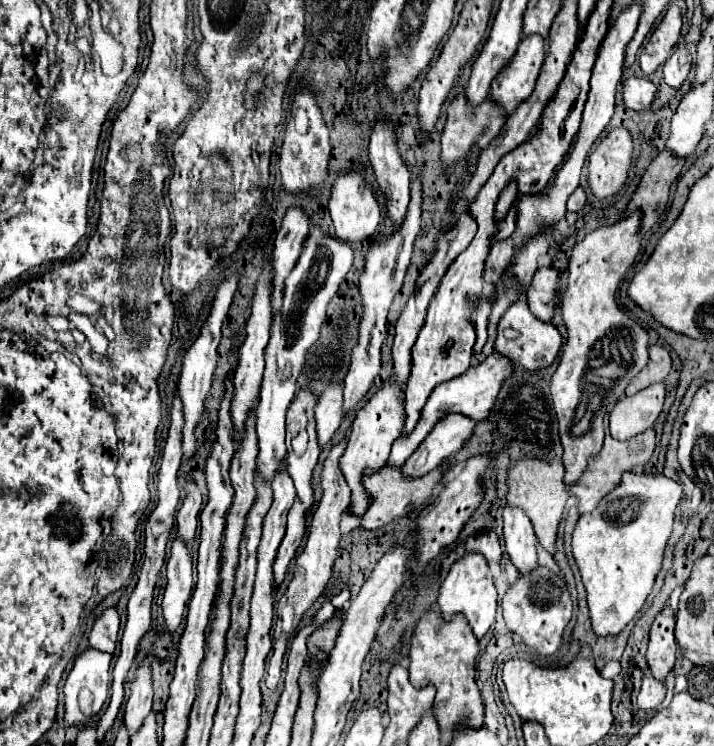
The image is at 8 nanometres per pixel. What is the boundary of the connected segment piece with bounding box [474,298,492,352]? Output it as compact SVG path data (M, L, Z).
M488 298L482 300L478 312L476 312L476 318L474 318L474 326L476 326L476 344L474 344L474 352L480 352L480 348L484 346L484 340L486 340L486 324L488 324L488 314L490 314L490 308L492 308L492 302Z

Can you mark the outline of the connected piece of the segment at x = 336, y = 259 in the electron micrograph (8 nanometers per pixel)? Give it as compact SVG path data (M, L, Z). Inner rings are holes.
M320 222L310 226L310 232L302 244L302 252L296 260L296 266L284 280L284 304L274 314L270 342L264 350L266 370L260 386L260 404L256 408L256 432L258 432L258 472L272 482L276 468L280 468L282 458L286 456L284 444L284 420L286 410L296 394L296 380L304 368L308 348L320 338L320 326L326 320L328 302L336 296L340 282L348 274L354 260L354 250L344 240L326 232Z

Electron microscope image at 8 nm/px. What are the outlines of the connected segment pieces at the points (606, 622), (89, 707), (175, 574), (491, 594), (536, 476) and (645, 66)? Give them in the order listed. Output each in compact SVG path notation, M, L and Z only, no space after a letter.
M624 472L620 484L592 512L578 518L572 532L572 556L586 588L592 630L598 636L620 634L644 606L660 572L674 510L682 496L682 486L666 476Z
M88 646L82 654L76 656L72 670L68 672L68 678L64 682L64 706L66 706L66 724L86 724L92 720L100 710L102 704L108 698L108 686L110 686L110 660L112 654L96 650Z
M176 536L172 542L166 570L168 570L168 580L162 596L162 612L168 630L174 632L182 624L182 616L186 612L194 586L190 548L180 536Z
M480 552L464 554L460 560L456 560L452 564L446 580L440 586L438 606L440 606L440 612L444 614L446 620L450 620L458 612L464 614L468 624L472 626L472 630L476 630L478 640L490 630L490 626L494 624L494 616L496 616L496 588L492 582L488 562Z
M522 458L522 460L514 460L510 470L508 470L508 494L506 494L506 500L510 504L516 504L520 506L528 518L532 520L532 526L534 526L534 532L538 536L538 542L550 552L554 554L556 552L556 530L558 530L558 524L562 520L562 512L564 512L564 504L568 500L568 490L562 482L562 476L564 476L564 466L560 460L554 460L554 462L548 462L548 460L540 460L540 458Z
M670 4L660 26L654 30L652 38L648 40L648 44L640 54L640 66L644 74L654 74L656 68L668 60L672 48L680 40L680 30L682 30L680 8L676 4Z

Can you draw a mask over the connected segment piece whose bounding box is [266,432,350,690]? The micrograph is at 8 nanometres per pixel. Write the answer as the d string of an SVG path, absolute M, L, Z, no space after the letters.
M348 432L344 434L344 438L340 440L340 444L332 446L328 458L324 460L324 468L320 474L320 484L322 484L322 498L318 500L318 504L312 508L312 516L310 516L310 526L308 526L308 540L306 546L302 550L302 554L296 558L296 566L292 572L292 580L288 584L288 590L284 592L284 596L276 602L276 628L274 628L274 652L270 658L270 666L268 666L268 678L266 678L266 686L270 690L276 690L276 684L280 680L280 666L282 666L282 658L288 646L288 640L294 632L294 628L298 626L302 614L314 604L314 600L324 592L326 582L332 576L332 566L334 566L334 558L338 554L338 542L340 542L340 518L342 512L348 508L350 504L350 488L344 480L344 474L340 470L340 456L344 454L348 442Z

